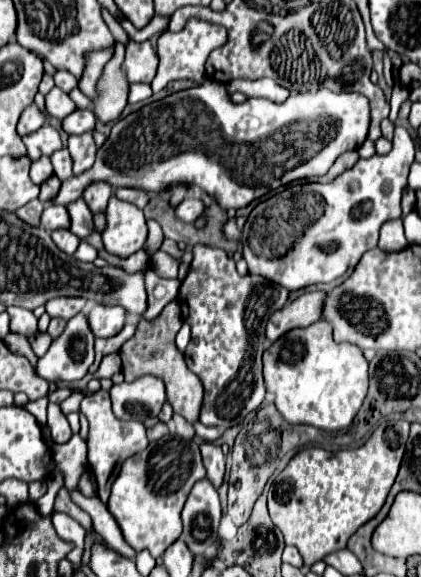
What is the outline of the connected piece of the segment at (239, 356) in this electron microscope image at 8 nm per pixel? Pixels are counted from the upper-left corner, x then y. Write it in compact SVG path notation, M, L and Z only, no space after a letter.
M197 245L193 263L179 287L179 305L183 319L191 325L191 341L185 349L187 367L203 383L203 403L199 421L213 427L233 427L247 413L257 409L265 397L261 355L265 351L267 319L281 309L289 291L273 283L273 295L267 291L267 279L258 275L239 275L233 257L223 249Z

